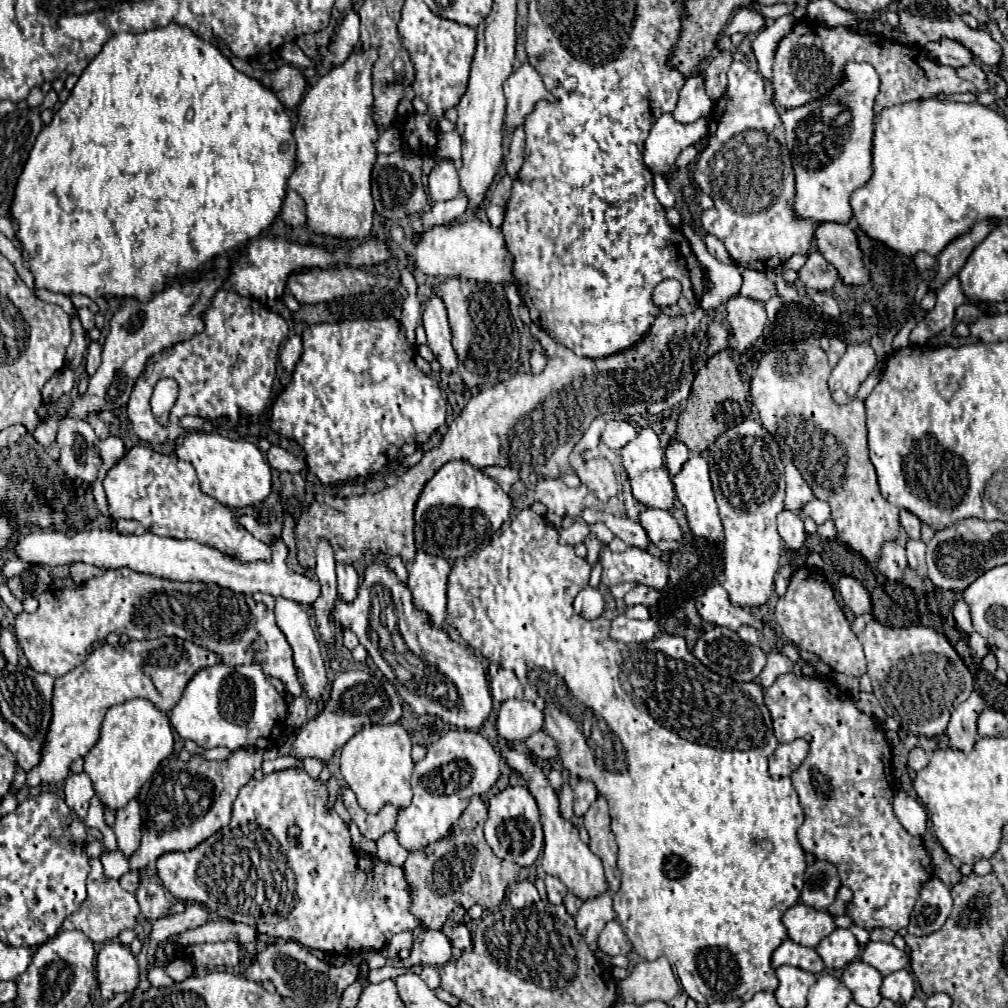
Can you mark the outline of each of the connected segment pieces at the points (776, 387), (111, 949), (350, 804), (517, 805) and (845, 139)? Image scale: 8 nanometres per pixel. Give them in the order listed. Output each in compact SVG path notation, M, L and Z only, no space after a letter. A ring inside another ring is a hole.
M804 341L798 343L780 343L774 345L758 363L752 375L752 403L760 413L762 425L768 429L770 435L776 439L784 439L788 445L788 457L804 475L808 485L812 487L814 495L822 501L828 501L832 507L832 521L840 533L840 539L852 547L856 553L864 555L868 561L876 561L880 553L880 543L888 539L898 539L898 507L890 505L880 489L878 489L878 475L868 455L868 431L866 431L866 407L864 401L852 397L848 403L838 405L832 399L828 389L830 365L826 351L816 345L806 345Z
M104 943L98 951L98 983L102 999L112 999L118 993L132 993L138 987L138 965L132 951L122 943Z
M342 785L340 789L342 789L344 805L346 805L346 809L348 809L352 821L358 825L358 829L362 831L364 837L376 841L376 839L380 839L380 835L384 835L386 831L394 829L394 825L396 825L396 815L398 815L398 809L396 809L394 805L386 803L378 813L370 815L370 813L366 813L366 811L358 805L358 799L356 799L356 795L354 795L354 791L352 791L350 787Z
M506 787L498 795L490 797L484 835L488 845L498 857L512 861L520 867L530 867L536 861L538 853L544 847L544 837L542 837L540 813L538 813L536 801L532 799L526 787Z
M848 63L848 67L844 67L844 83L838 85L828 97L824 97L822 101L814 101L808 103L804 107L792 109L792 111L784 111L782 123L786 127L786 145L790 149L792 155L792 167L794 167L794 175L796 175L796 199L794 199L794 211L798 219L810 219L816 225L818 223L848 223L852 217L852 207L850 207L850 193L858 187L862 187L870 175L872 175L872 133L874 133L874 113L872 113L872 105L874 105L874 97L878 95L878 85L880 79L874 71L872 65L868 63ZM840 99L844 99L844 109L850 111L850 121L844 127L826 127L824 119L820 119L820 109L824 105L830 103L840 103Z

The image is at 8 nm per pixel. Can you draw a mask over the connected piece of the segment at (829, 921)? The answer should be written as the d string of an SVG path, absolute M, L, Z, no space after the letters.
M798 901L784 913L782 923L786 925L788 937L792 941L808 947L816 947L836 929L834 917L828 911L818 911L814 907L804 905L802 901Z

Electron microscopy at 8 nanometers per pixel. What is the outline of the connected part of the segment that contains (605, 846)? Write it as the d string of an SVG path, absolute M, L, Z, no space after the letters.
M598 795L598 799L590 805L588 813L584 815L584 827L590 833L590 849L594 855L602 859L608 891L614 895L620 887L620 871L616 869L616 841L610 831L610 811L608 801Z

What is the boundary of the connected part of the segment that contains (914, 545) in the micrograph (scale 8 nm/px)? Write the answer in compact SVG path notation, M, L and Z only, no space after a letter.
M908 539L906 543L906 555L908 555L908 565L912 569L918 571L918 575L926 575L926 563L924 563L924 553L926 553L926 545L924 541L914 541L914 539Z

